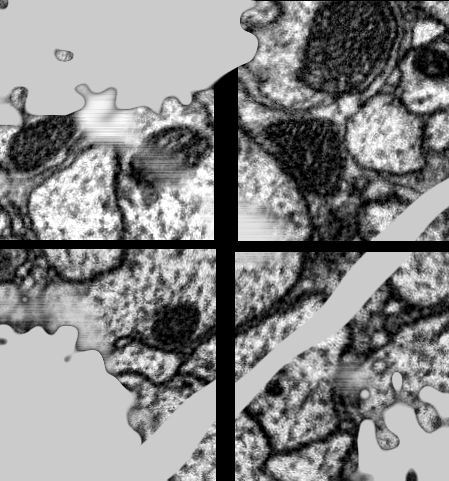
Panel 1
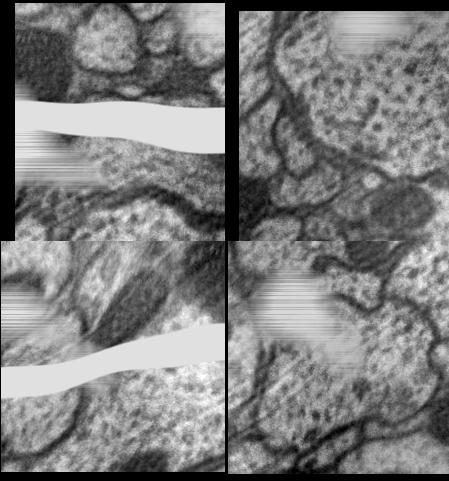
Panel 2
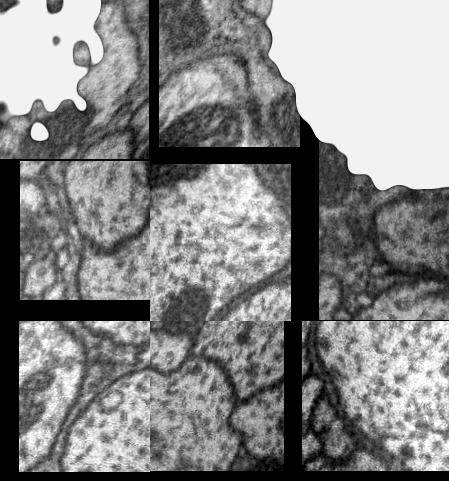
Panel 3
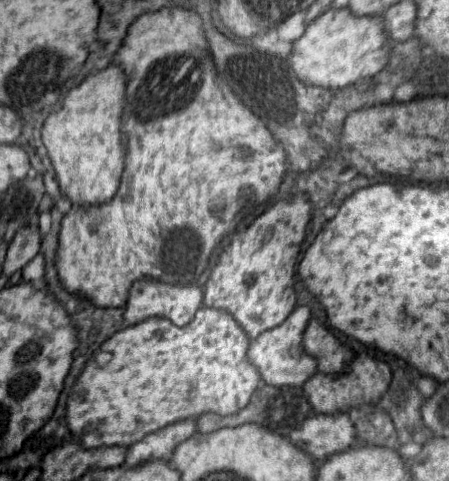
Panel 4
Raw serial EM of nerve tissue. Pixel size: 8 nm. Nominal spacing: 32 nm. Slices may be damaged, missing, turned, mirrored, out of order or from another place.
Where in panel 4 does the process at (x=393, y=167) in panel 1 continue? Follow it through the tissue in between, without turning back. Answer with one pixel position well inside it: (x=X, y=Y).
(x=335, y=52)

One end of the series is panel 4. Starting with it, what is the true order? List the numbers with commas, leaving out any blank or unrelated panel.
4, 3, 1, 2

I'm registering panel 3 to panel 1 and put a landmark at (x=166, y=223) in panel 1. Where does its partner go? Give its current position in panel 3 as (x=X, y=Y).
(x=164, y=228)

